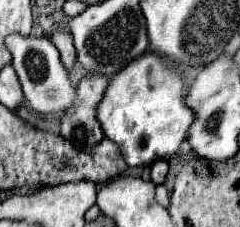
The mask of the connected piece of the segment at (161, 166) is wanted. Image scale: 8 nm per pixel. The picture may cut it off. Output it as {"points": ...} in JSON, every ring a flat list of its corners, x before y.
{"points":[[158,160,158,162,154,162,150,174,152,174,152,182,154,182,154,184,162,184,164,178,166,178,166,174,168,174,168,160]]}

